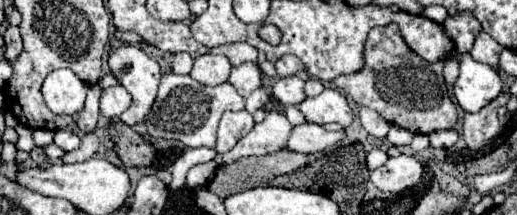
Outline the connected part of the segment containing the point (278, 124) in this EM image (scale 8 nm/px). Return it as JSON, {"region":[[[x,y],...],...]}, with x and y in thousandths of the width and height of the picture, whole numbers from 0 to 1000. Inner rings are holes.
{"region":[[[520,521],[509,567],[493,577],[489,605],[455,670],[451,698],[443,698],[439,716],[420,716],[416,753],[447,763],[470,726],[513,726],[540,707],[551,688],[559,614],[563,614],[563,577],[551,549],[551,530]]]}

